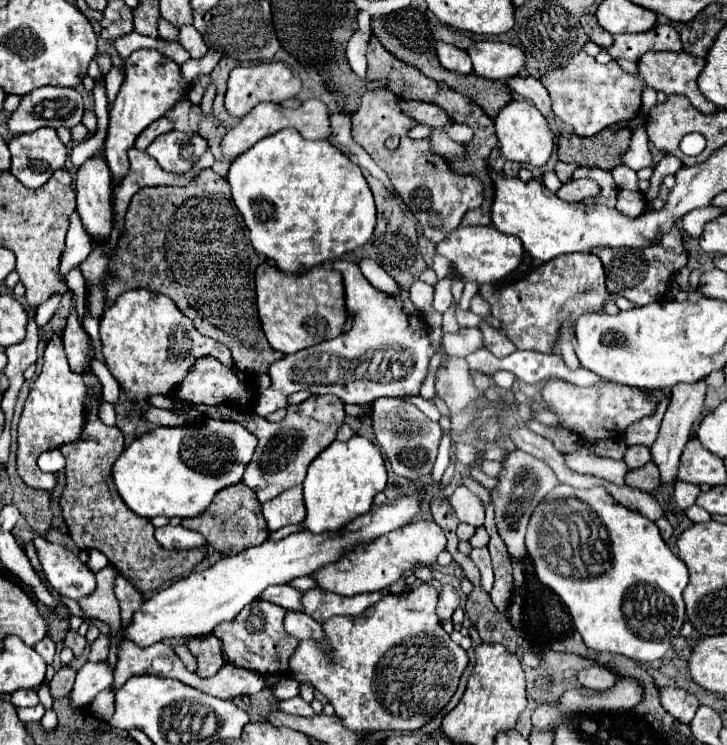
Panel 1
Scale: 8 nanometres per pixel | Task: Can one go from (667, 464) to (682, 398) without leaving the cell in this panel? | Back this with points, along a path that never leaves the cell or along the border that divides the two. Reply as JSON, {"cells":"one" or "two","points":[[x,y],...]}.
{"cells":"one","points":[[669,464],[672,456],[671,441]]}

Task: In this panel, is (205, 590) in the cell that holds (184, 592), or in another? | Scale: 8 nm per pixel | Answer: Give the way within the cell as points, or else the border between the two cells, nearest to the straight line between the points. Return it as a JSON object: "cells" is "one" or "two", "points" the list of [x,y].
{"cells":"one","points":[[195,594]]}

